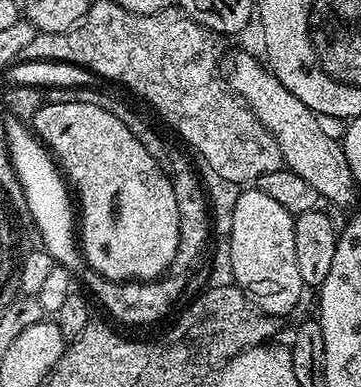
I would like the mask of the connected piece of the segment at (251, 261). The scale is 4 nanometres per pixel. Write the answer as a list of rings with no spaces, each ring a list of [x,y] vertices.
[[[258,189],[240,190],[234,201],[231,245],[235,283],[248,301],[267,315],[289,314],[305,292],[294,248],[295,218]]]

